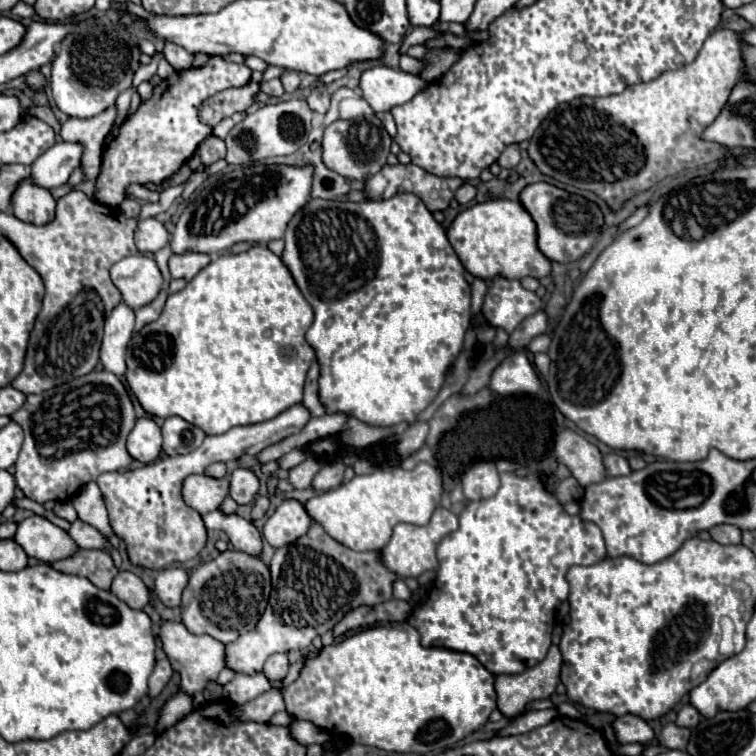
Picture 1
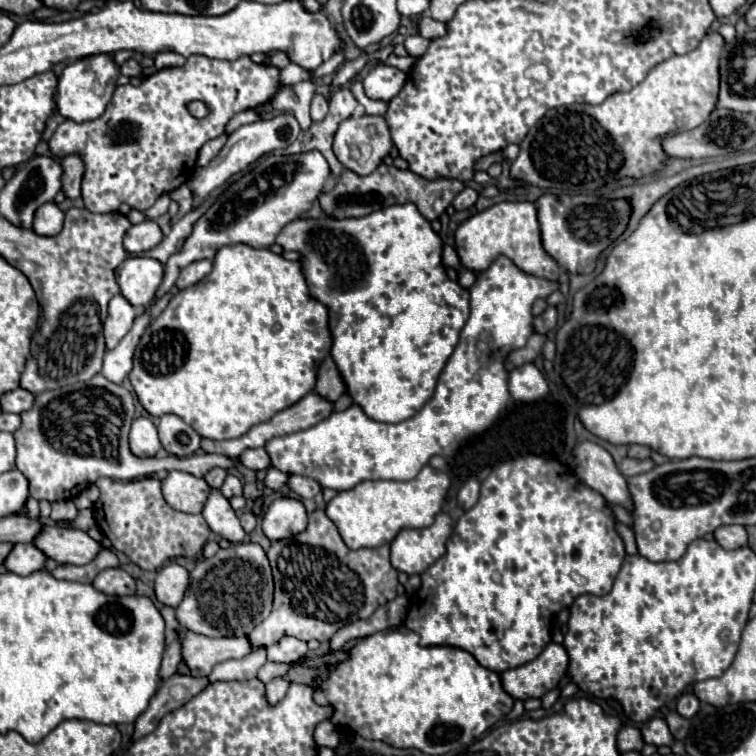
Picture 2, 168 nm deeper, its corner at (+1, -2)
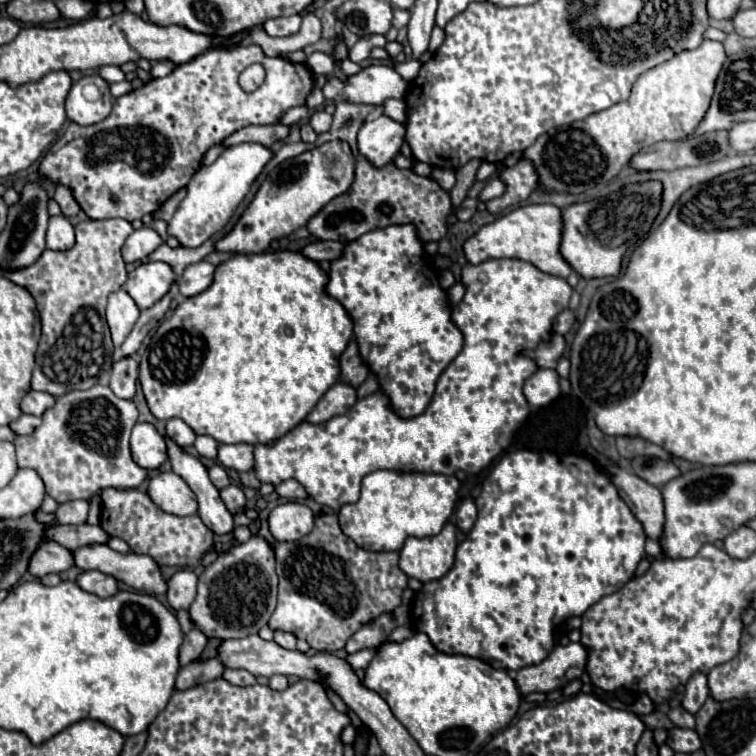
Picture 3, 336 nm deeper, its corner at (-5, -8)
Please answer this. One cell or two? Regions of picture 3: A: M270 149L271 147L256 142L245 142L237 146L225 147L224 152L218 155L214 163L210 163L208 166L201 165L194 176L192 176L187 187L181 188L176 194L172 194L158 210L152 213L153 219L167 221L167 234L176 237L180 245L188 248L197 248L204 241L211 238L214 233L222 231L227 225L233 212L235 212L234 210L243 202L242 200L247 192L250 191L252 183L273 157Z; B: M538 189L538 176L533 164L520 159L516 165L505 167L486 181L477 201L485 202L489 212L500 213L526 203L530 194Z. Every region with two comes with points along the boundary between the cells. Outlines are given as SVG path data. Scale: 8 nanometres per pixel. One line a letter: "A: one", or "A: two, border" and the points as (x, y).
A: two, border (187, 187), (185, 196), (179, 202), (168, 222)
B: two, border (498, 175), (505, 184), (505, 192), (498, 197), (489, 199), (485, 203)

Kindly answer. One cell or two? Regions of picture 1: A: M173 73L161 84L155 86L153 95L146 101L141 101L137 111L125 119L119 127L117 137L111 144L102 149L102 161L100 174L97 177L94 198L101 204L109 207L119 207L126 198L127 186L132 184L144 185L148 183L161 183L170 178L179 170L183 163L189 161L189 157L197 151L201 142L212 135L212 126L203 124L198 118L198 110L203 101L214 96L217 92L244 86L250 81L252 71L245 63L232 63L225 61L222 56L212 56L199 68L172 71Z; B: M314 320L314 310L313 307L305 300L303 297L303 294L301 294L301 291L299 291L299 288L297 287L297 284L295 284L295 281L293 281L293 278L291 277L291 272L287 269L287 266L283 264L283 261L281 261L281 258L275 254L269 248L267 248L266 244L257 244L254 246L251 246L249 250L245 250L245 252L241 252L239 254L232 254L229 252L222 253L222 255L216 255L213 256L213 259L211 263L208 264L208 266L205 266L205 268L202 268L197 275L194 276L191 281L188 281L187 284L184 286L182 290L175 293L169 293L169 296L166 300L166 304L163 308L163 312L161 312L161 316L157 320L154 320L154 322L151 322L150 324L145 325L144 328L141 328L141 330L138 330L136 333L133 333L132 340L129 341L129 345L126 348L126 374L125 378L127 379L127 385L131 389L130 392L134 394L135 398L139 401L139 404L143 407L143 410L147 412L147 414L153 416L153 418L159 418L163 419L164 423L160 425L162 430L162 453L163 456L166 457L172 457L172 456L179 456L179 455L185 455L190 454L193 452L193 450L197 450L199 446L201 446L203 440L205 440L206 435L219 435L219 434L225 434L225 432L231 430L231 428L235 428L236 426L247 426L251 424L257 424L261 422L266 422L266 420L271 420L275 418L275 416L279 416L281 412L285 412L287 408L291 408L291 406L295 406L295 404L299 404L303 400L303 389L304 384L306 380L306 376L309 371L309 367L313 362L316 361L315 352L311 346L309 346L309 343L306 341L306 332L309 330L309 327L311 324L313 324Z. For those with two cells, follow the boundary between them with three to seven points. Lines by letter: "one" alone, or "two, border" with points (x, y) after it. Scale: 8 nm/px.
A: one
B: two, border (163, 419), (171, 415), (178, 415), (199, 427), (206, 434)

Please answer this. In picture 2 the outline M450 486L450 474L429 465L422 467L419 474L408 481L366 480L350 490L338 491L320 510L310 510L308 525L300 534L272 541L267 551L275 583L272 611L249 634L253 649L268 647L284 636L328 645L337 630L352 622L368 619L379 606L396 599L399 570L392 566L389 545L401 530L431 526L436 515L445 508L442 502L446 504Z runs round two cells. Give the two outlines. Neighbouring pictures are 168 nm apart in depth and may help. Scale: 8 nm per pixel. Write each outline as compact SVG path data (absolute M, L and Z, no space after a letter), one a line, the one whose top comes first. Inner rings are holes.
M426 465L412 480L366 480L350 490L338 491L323 508L328 518L338 528L340 537L348 548L351 550L377 548L383 544L390 545L401 530L431 526L436 515L445 508L442 502L446 504L450 486L450 474Z
M323 507L314 512L310 510L309 522L303 532L287 539L272 541L271 544L267 557L275 583L272 611L249 634L249 641L252 643L253 649L262 646L268 647L284 636L292 636L306 643L314 640L328 645L337 630L352 622L368 619L379 606L391 602L397 597L399 570L392 566L389 544L383 544L377 548L351 550L342 541L338 528L328 518Z

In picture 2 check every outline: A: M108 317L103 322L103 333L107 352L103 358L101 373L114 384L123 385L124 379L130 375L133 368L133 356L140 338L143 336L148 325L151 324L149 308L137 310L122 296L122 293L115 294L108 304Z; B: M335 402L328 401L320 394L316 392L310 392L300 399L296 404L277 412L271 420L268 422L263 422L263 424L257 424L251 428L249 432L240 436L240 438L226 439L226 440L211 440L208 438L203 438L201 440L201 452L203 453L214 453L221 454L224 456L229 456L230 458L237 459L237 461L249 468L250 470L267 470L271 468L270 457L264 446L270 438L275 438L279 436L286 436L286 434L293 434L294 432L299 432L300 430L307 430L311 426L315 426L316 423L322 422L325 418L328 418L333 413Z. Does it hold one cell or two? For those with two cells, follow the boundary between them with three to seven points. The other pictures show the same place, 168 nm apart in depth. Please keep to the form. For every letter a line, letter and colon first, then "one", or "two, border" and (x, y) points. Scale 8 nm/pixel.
A: two, border (138, 310), (131, 327), (113, 348), (107, 350)
B: two, border (262, 447), (246, 448), (237, 458)

